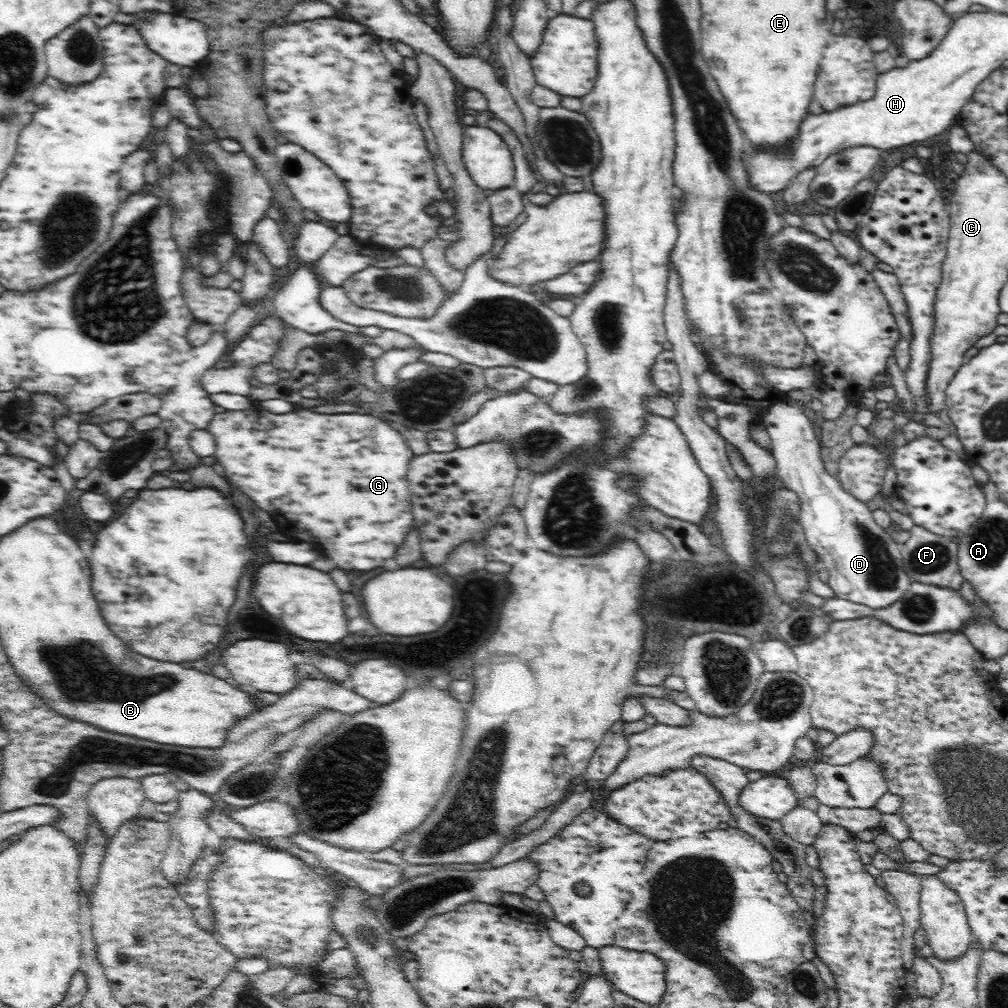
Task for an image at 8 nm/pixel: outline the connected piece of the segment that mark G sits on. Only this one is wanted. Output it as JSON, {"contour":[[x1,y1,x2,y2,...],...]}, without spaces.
{"contour":[[254,406,254,410,250,407,248,410,227,410,223,413,214,413,207,429,216,438,216,454,214,456,224,466,228,480,234,486,238,486,240,492,244,492,248,498,252,498,258,506,262,506,266,512,270,512,274,516,274,520,280,520,278,522,280,526,286,526,286,514,288,514,288,530,292,528,290,534,294,538,298,536,298,540,302,540,302,542,314,544,318,550,322,550,328,558,332,558,344,570,368,572,374,568,382,568,386,564,386,560,394,558,398,547,404,544,404,539,412,530,412,501,407,472,410,461,416,454,413,454,413,450,408,446,404,435,388,420,364,413,318,414,310,411,310,409,293,410,286,414,273,414,260,406]]}

